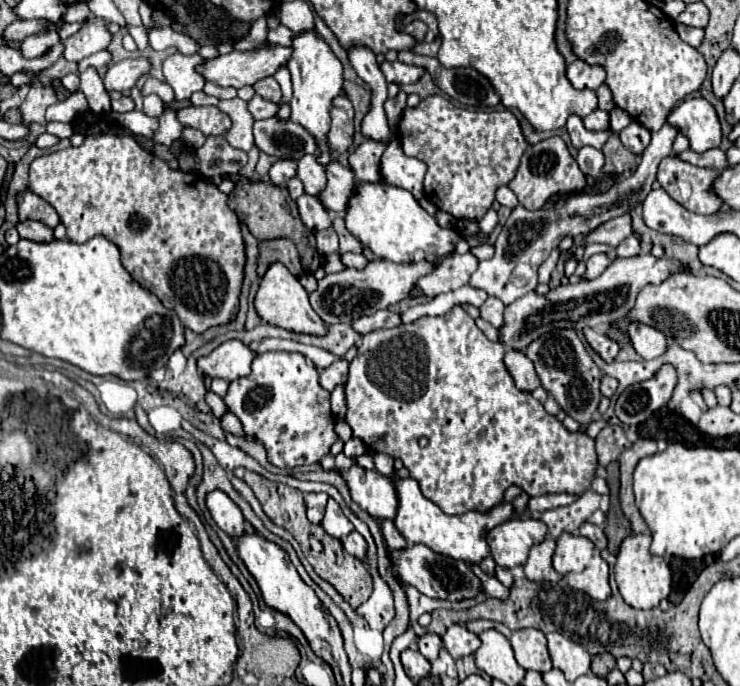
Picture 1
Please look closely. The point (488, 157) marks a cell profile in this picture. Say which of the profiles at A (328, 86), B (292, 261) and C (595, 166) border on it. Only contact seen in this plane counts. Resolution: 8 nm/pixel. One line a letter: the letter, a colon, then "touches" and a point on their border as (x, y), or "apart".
A: apart
B: apart
C: apart

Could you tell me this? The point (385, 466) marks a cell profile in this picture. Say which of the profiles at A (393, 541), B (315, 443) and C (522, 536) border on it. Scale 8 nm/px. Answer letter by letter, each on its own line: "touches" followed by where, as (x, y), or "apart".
A: touches (400, 533)
B: apart
C: touches (492, 529)

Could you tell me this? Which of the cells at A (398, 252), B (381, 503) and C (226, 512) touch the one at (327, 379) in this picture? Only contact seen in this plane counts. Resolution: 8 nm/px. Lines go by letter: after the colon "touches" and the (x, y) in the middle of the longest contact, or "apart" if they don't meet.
A: apart
B: apart
C: apart

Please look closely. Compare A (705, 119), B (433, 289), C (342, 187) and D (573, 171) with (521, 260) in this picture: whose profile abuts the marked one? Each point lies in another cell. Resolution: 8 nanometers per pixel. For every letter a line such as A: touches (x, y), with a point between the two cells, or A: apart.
A: touches (674, 126)
B: touches (473, 273)
C: apart
D: touches (533, 209)

